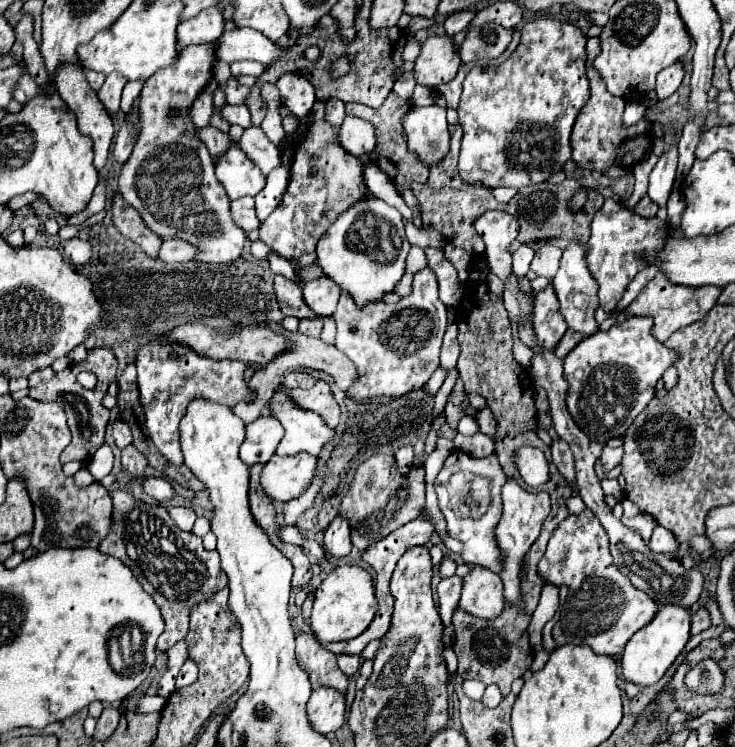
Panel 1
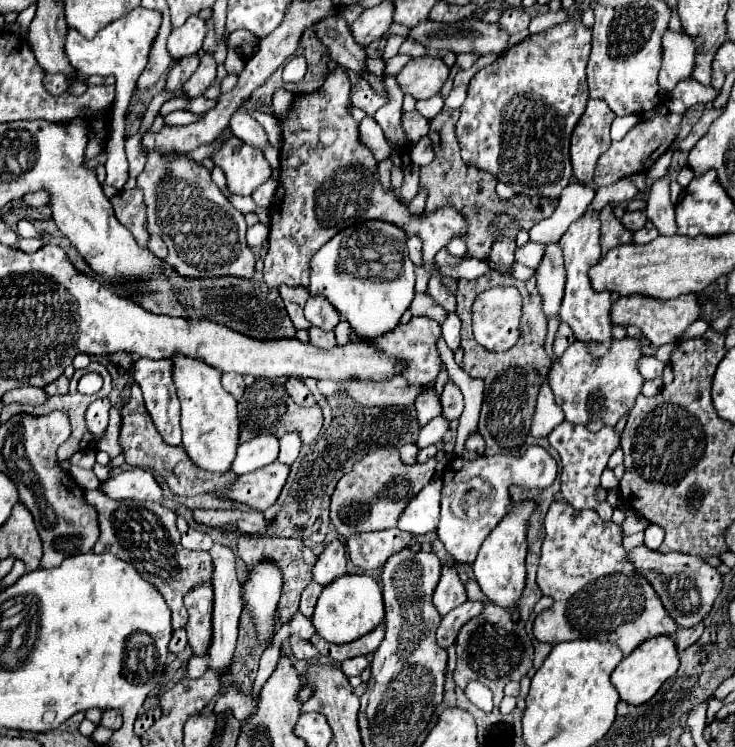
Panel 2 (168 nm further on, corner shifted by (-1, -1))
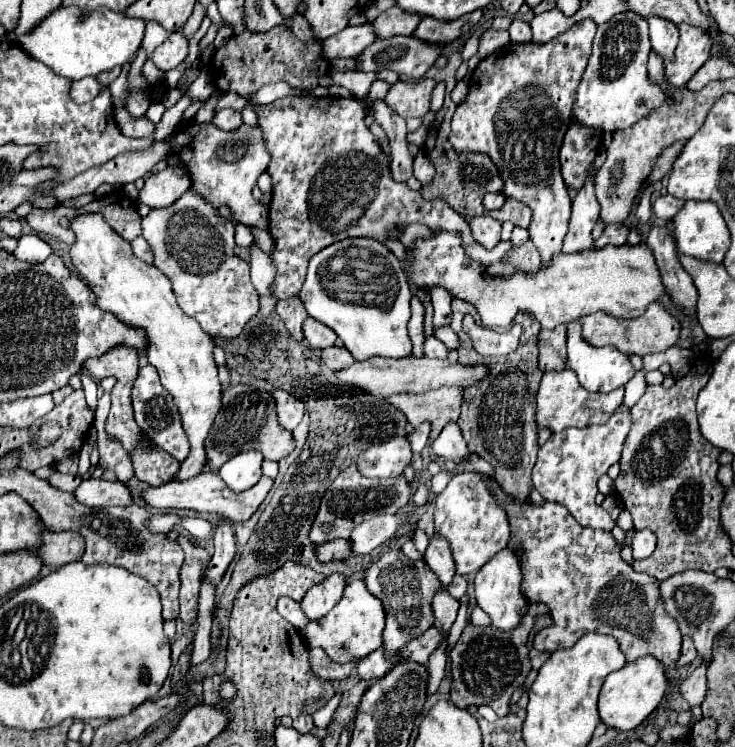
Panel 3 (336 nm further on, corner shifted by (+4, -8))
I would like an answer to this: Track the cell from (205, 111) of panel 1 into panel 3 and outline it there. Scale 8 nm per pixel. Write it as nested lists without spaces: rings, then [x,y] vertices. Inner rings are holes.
[[[148,21],[146,23],[146,35],[144,35],[144,41],[142,41],[142,49],[146,51],[146,57],[150,59],[152,57],[152,51],[164,43],[164,39],[169,37],[170,33],[156,21]]]

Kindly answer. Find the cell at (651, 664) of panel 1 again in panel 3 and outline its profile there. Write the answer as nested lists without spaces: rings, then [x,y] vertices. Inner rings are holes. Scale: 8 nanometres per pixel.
[[[640,657],[624,665],[620,671],[610,673],[602,685],[600,699],[598,699],[598,711],[602,723],[622,731],[630,731],[638,727],[658,707],[666,687],[668,687],[666,671],[656,657]]]

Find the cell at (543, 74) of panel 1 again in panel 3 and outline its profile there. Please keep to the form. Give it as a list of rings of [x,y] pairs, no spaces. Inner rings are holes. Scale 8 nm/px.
[[[584,19],[576,23],[572,29],[562,33],[544,45],[524,43],[524,45],[506,45],[494,55],[486,57],[474,71],[470,79],[470,91],[466,99],[458,105],[452,117],[452,133],[450,143],[458,153],[484,153],[498,167],[504,179],[504,195],[516,201],[526,203],[532,209],[532,225],[530,239],[540,251],[542,265],[550,265],[552,257],[562,251],[564,237],[568,233],[570,219],[570,197],[568,187],[560,175],[560,145],[566,129],[572,123],[572,107],[576,101],[576,89],[586,69],[586,61],[592,53],[592,39],[596,35],[596,23],[592,19]]]

